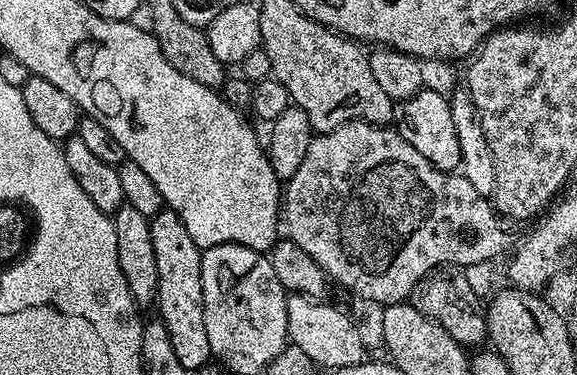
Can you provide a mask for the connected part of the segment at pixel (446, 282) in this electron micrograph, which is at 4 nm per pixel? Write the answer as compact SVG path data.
M438 267L436 271L427 273L415 285L411 302L419 313L423 313L439 329L444 329L455 337L455 341L466 349L477 349L486 342L487 321L485 320L486 308L483 306L482 296L471 289L471 281L467 281L464 270L459 267Z

